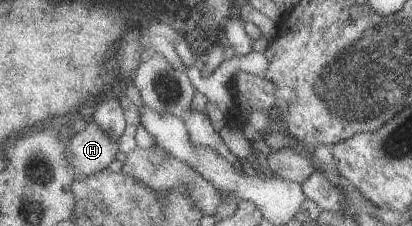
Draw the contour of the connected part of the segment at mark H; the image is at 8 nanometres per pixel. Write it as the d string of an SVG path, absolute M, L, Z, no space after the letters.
M96 121L81 125L69 144L69 162L77 177L91 176L109 170L120 152L113 140Z

